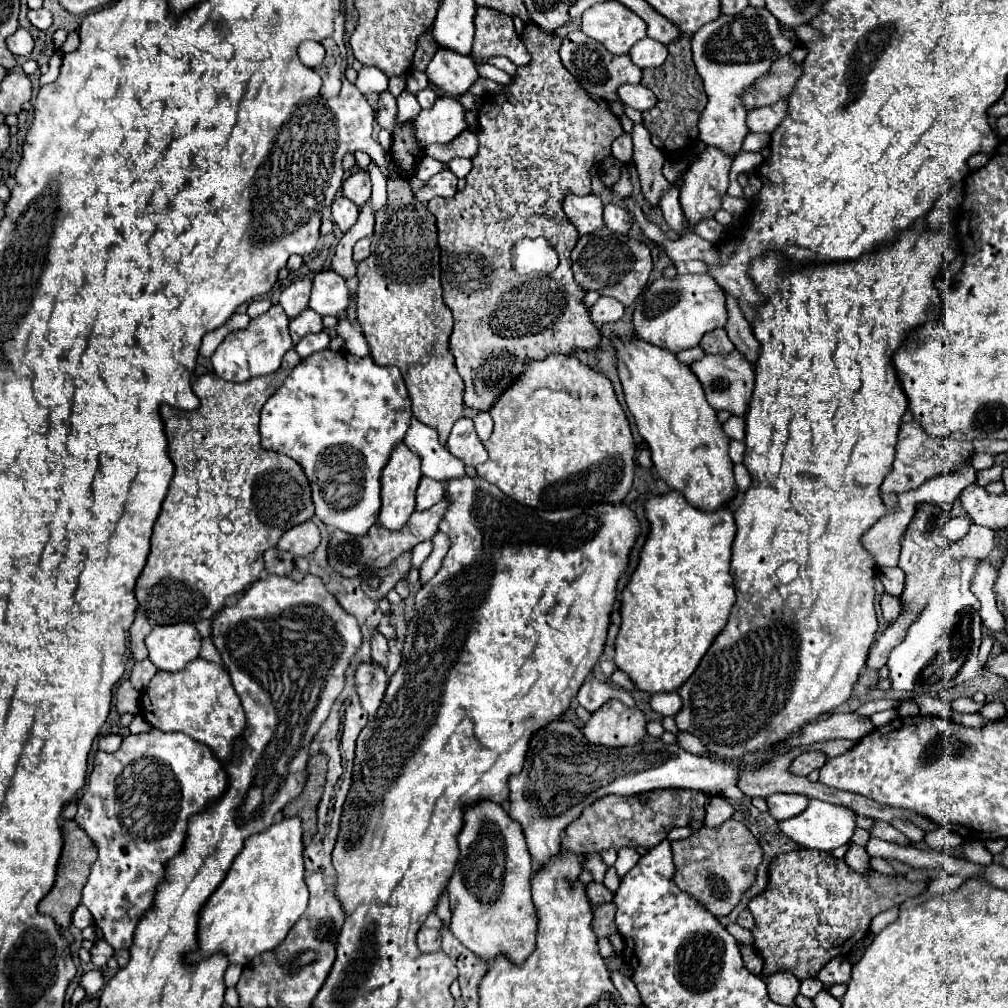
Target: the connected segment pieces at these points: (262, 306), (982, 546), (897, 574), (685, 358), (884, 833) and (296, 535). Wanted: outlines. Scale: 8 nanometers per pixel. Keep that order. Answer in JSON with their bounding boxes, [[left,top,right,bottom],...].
[[247,298,271,318],[951,524,993,561],[877,566,905,596],[677,346,705,364],[871,822,913,846],[277,520,321,556]]

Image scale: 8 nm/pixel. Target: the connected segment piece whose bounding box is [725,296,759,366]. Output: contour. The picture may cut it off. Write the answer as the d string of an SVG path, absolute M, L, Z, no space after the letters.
M727 296L727 312L729 312L729 320L727 320L727 334L729 340L735 344L735 348L749 360L749 364L755 366L757 358L759 358L759 342L753 336L751 326L747 324L747 320L743 318L739 304L733 296Z

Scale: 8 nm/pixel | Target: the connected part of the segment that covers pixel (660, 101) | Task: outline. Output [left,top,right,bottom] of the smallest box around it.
[641,34,707,160]

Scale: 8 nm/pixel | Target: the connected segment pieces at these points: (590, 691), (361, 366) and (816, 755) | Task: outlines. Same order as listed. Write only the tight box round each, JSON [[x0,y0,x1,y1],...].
[[577,678,635,712],[261,350,411,536],[791,750,827,776]]

